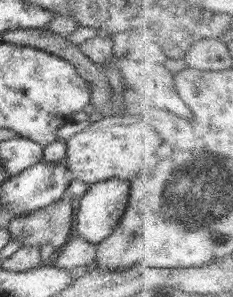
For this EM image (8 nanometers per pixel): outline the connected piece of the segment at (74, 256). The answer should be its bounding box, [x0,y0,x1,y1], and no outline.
[51,236,96,271]

